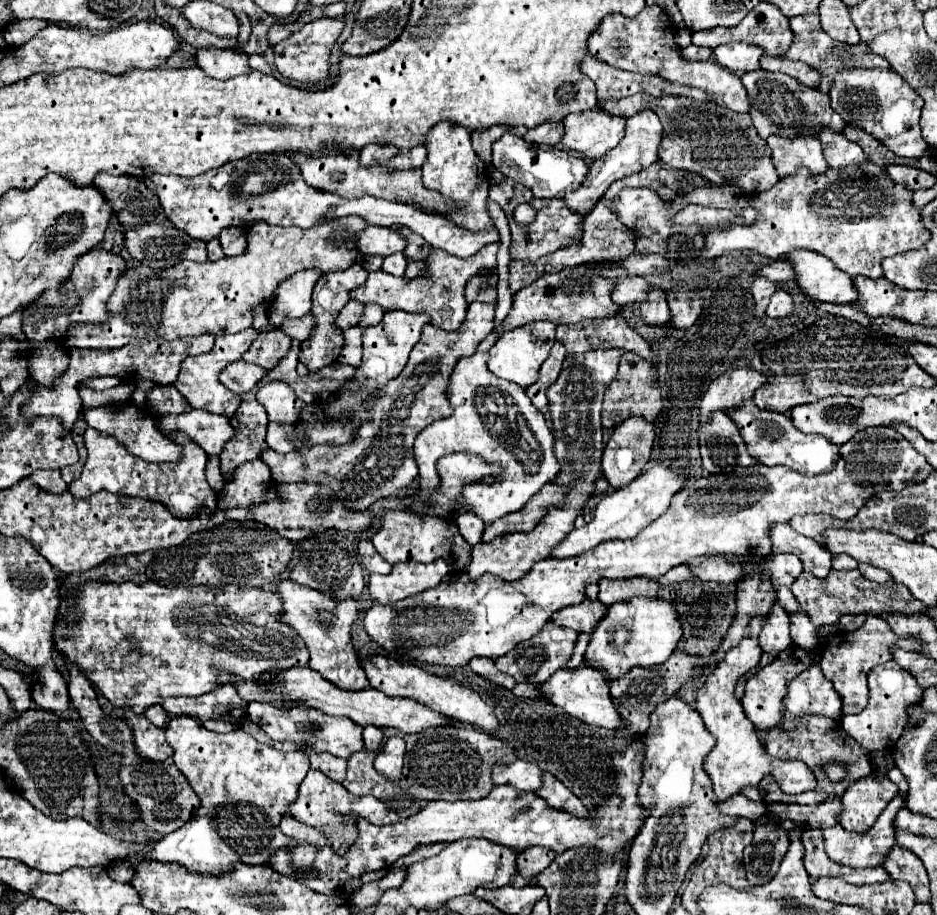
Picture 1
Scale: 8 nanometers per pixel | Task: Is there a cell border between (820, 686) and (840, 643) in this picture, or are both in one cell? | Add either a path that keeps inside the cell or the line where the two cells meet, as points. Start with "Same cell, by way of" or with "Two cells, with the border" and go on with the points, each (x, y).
Two cells, with the border (819, 662), (824, 677), (833, 683), (834, 689), (841, 699), (843, 716)

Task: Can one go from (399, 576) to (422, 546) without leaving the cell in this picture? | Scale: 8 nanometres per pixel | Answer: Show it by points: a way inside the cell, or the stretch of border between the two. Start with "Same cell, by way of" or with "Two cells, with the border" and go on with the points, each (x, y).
Two cells, with the border (393, 566), (396, 563), (410, 561), (428, 564), (436, 559), (444, 558), (452, 571)

